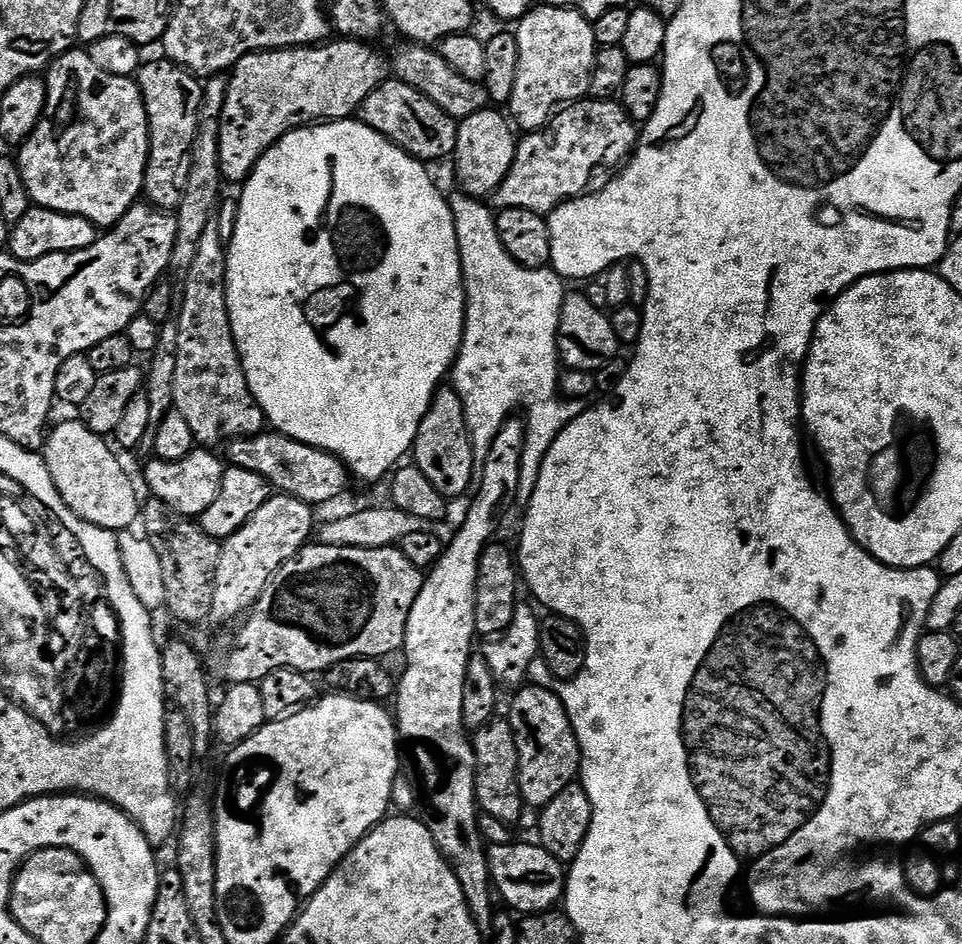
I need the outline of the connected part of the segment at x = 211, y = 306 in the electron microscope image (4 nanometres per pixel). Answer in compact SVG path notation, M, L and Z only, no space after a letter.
M214 218L210 226L206 226L206 234L202 234L190 274L182 281L182 303L175 321L180 333L178 370L174 374L174 408L186 417L186 423L190 430L194 430L194 438L200 446L223 445L244 436L259 436L266 428L264 411L246 382L232 333L226 302L227 257L222 224Z

